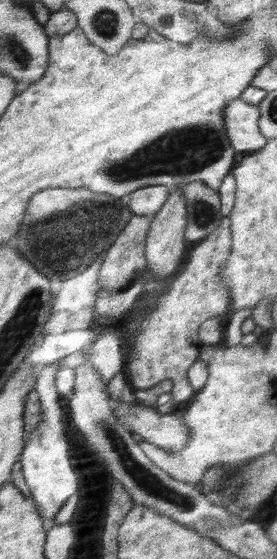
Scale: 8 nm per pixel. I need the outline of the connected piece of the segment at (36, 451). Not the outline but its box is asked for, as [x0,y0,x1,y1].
[18,360,79,519]

